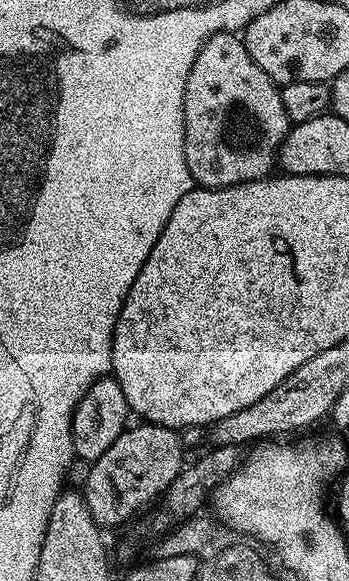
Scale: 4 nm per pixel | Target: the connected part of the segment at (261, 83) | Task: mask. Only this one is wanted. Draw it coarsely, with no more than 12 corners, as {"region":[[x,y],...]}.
{"region":[[233,32],[199,48],[185,159],[207,190],[270,177],[291,123]]}

